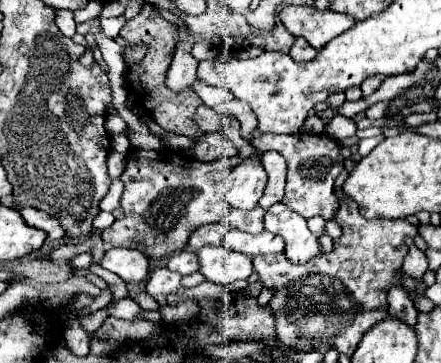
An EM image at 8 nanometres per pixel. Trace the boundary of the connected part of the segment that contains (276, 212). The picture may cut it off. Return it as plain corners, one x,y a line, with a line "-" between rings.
275,203
267,209
265,229
285,239
285,255
295,265
319,255
317,237
309,231
305,219
283,203

